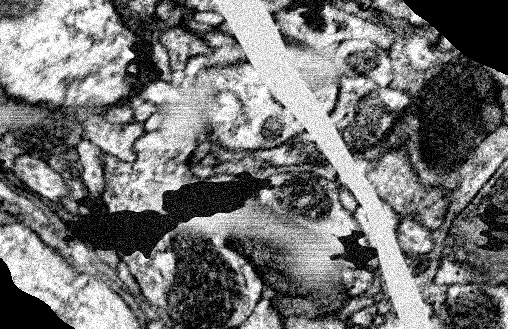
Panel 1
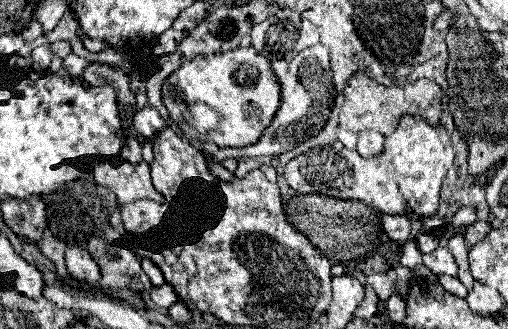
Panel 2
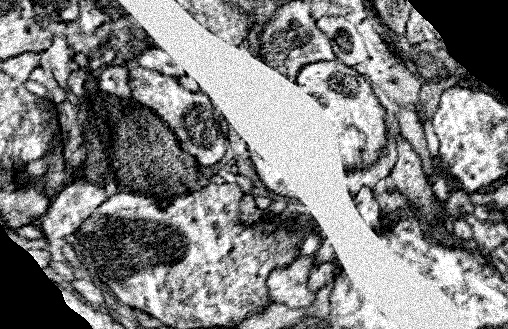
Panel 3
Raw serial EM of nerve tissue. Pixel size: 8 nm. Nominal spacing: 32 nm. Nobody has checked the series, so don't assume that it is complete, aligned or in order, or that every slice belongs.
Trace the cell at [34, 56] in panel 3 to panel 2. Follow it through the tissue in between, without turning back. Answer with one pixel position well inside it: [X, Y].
[485, 300]

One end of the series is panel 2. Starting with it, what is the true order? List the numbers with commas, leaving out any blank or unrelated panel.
2, 1, 3

